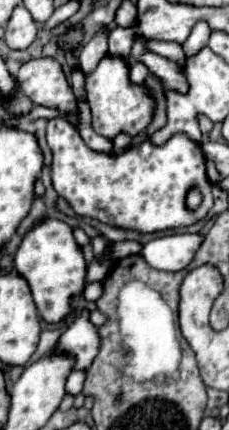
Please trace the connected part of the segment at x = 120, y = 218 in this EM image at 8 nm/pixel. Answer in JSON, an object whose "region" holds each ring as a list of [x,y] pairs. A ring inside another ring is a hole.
{"region":[[[55,117],[47,125],[47,143],[53,151],[53,187],[57,195],[67,199],[81,217],[93,217],[103,223],[139,233],[155,233],[193,225],[203,219],[213,205],[203,151],[199,143],[193,143],[187,135],[173,135],[161,147],[145,141],[131,145],[121,155],[111,155],[89,149],[69,121]],[[191,185],[197,185],[203,197],[201,205],[193,211],[185,205]]]}

